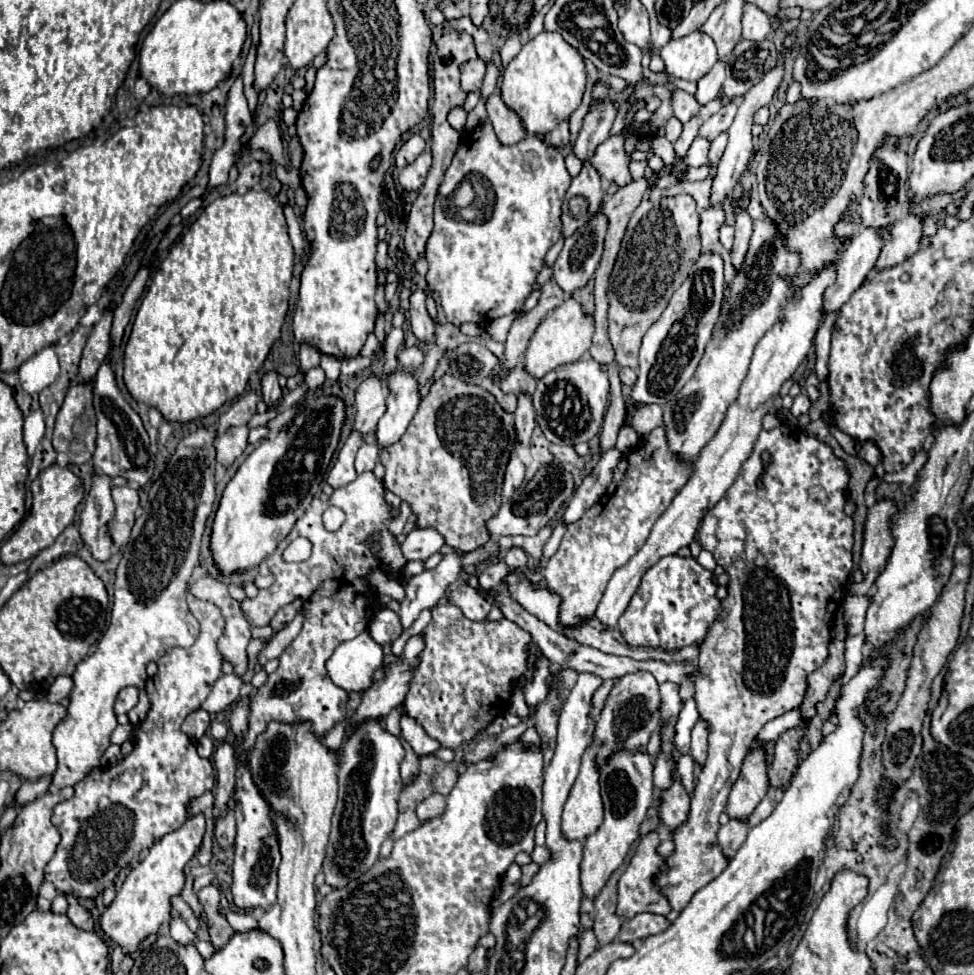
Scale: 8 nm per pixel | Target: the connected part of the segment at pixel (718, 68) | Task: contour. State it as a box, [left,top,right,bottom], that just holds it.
[693,62,727,104]

